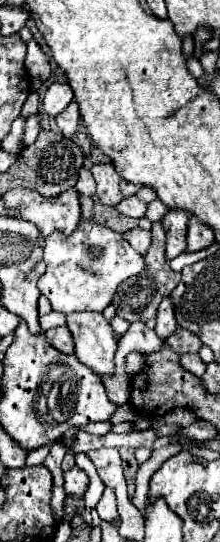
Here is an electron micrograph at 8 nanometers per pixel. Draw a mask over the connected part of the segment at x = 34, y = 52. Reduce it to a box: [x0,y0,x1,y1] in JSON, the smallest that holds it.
[25,40,51,82]

